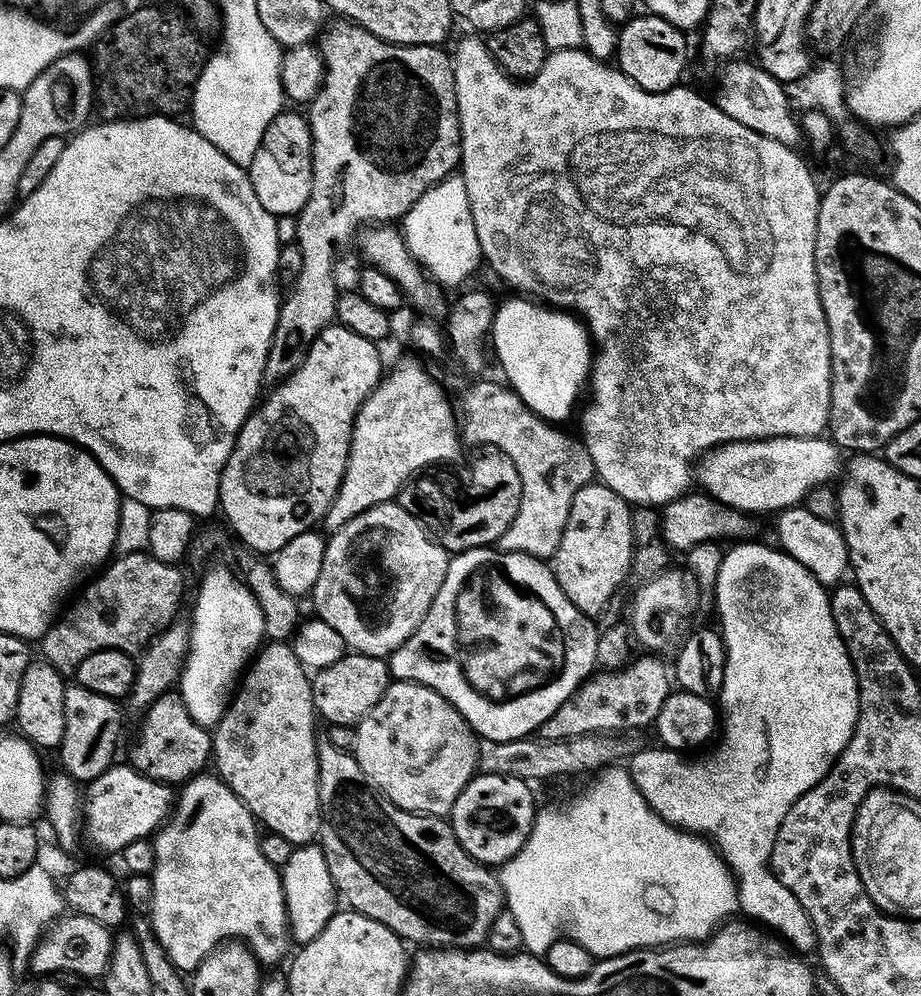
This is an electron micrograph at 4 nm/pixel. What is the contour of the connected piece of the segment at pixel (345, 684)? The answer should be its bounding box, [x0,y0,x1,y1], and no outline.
[311,651,394,728]

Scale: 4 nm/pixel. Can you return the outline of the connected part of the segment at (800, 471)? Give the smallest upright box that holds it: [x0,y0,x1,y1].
[698,436,842,514]

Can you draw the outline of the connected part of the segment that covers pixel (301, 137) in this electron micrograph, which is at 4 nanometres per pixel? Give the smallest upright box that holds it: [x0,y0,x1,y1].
[248,110,313,217]

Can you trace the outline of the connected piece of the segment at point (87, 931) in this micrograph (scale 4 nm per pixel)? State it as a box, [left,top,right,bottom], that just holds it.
[30,914,113,978]

